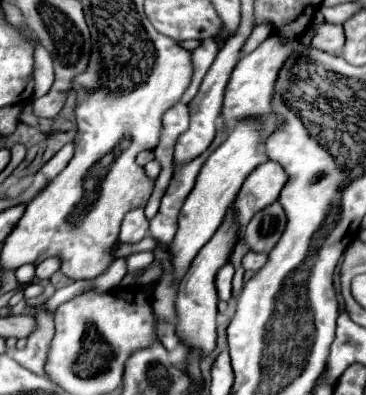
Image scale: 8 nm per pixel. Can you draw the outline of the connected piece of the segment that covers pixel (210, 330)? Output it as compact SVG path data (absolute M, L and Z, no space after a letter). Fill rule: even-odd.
M234 209L226 215L224 223L220 229L214 233L214 237L202 247L202 251L194 257L190 263L186 275L182 277L178 285L178 295L176 295L176 313L178 313L178 325L176 325L176 335L180 337L182 345L190 347L198 355L208 355L216 349L216 305L218 305L218 295L214 287L214 277L222 265L228 263L232 247L236 243L236 223L234 223Z

